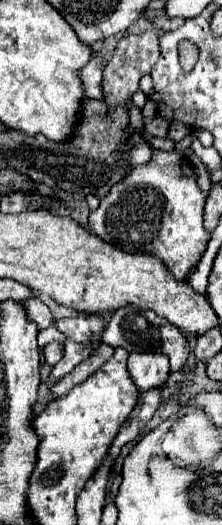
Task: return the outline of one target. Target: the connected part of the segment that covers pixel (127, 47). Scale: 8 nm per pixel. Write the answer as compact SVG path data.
M147 30L147 32L127 32L123 34L123 38L119 40L115 54L111 58L111 62L105 66L103 70L103 90L105 90L105 102L109 108L115 108L119 104L125 104L127 100L131 100L131 96L139 90L139 80L145 74L151 74L153 66L157 64L159 58L159 34L157 30Z

